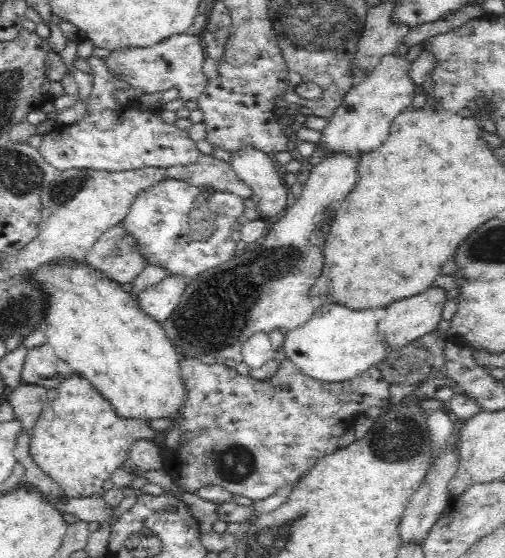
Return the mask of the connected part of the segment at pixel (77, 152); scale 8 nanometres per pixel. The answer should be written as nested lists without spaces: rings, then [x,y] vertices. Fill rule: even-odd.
[[[90,55],[86,58],[93,76],[93,89],[86,100],[84,116],[72,124],[56,124],[47,134],[39,147],[40,154],[58,172],[70,168],[92,168],[94,171],[122,172],[142,167],[170,168],[176,165],[188,165],[196,162],[200,150],[196,147],[197,136],[188,129],[180,129],[174,123],[166,124],[160,118],[159,109],[146,110],[136,99],[128,100],[127,104],[118,102],[113,93],[116,90],[113,76],[108,74],[108,65],[102,57]]]

